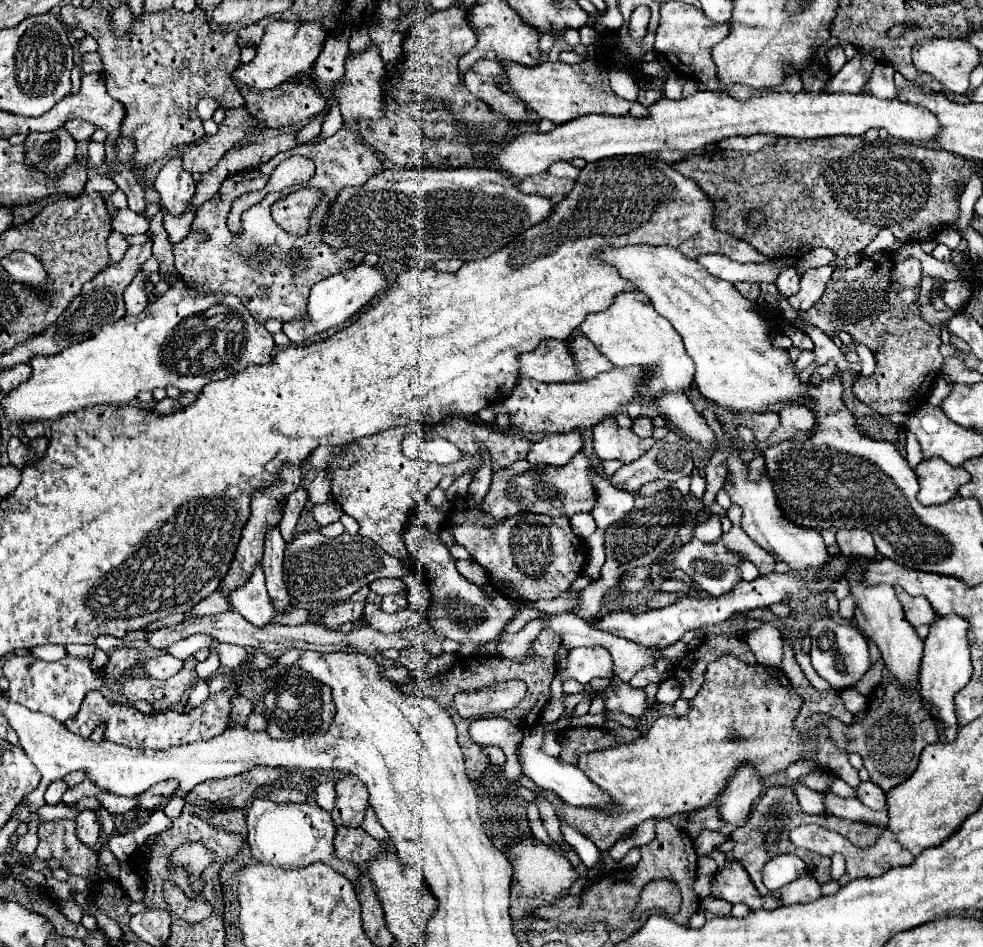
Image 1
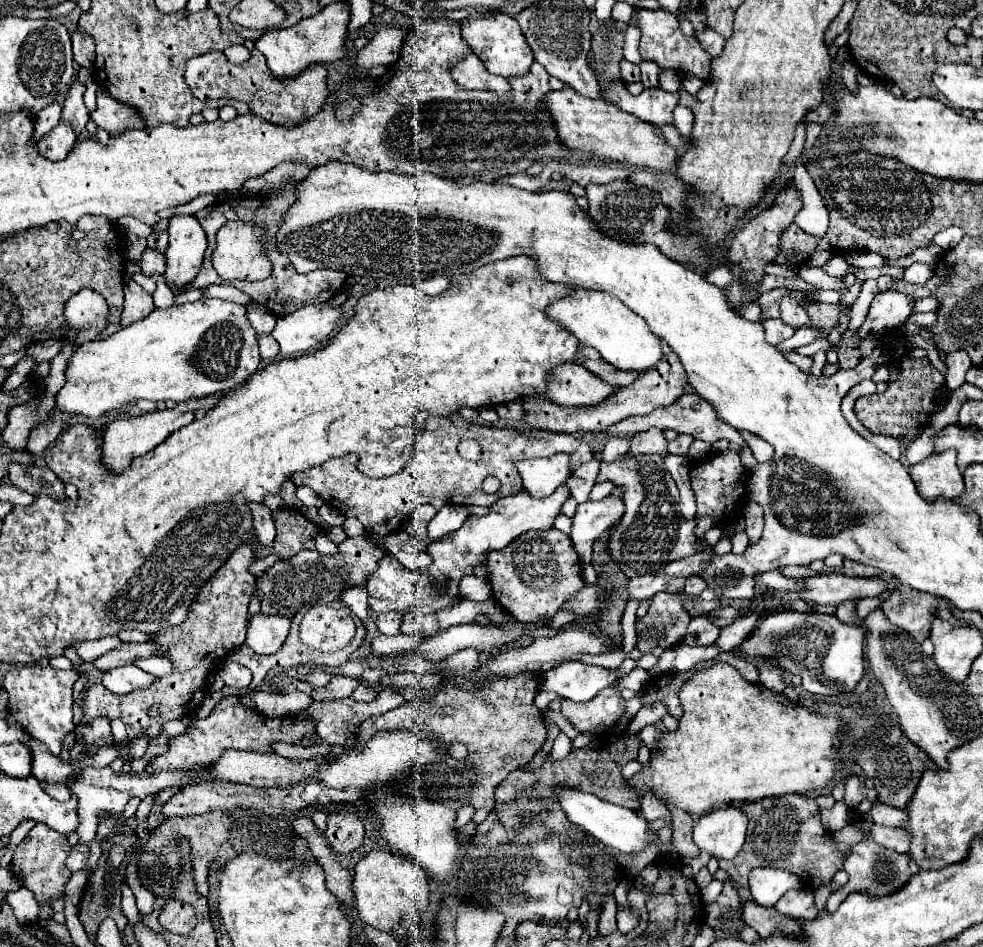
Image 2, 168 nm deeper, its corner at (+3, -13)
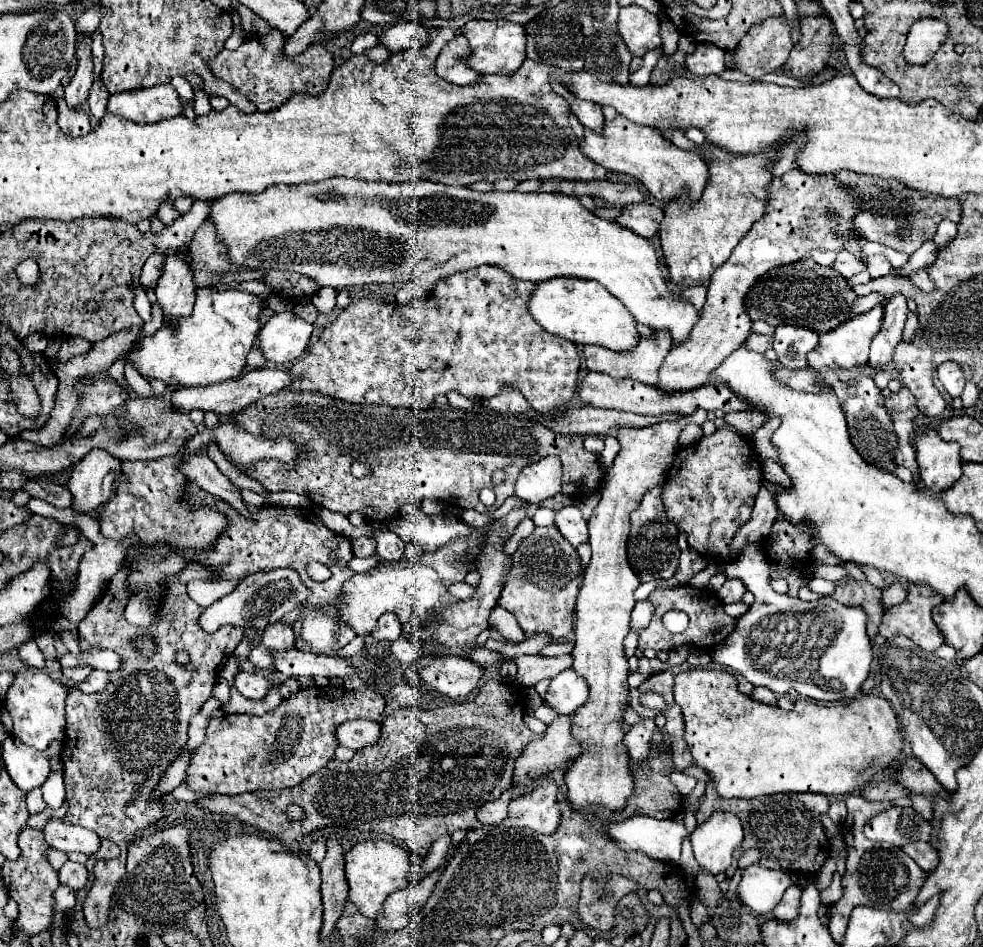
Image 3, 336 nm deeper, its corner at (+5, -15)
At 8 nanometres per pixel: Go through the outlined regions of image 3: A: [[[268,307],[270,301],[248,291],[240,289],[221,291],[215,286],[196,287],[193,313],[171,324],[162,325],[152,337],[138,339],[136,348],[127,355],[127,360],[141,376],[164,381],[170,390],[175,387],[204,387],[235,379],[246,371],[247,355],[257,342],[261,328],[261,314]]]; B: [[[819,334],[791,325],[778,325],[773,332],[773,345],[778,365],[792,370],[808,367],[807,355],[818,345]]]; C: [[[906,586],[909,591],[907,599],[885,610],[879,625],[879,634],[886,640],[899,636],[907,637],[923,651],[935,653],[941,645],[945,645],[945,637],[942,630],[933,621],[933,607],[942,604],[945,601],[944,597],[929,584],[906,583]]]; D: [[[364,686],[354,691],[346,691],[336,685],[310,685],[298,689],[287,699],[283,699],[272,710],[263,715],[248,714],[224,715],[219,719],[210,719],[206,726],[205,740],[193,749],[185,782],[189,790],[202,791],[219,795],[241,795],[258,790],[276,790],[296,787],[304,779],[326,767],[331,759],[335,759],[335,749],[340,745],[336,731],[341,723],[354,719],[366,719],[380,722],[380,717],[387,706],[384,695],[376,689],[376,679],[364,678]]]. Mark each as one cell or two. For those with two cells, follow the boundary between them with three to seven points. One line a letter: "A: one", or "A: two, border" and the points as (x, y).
A: one
B: one
C: one
D: one

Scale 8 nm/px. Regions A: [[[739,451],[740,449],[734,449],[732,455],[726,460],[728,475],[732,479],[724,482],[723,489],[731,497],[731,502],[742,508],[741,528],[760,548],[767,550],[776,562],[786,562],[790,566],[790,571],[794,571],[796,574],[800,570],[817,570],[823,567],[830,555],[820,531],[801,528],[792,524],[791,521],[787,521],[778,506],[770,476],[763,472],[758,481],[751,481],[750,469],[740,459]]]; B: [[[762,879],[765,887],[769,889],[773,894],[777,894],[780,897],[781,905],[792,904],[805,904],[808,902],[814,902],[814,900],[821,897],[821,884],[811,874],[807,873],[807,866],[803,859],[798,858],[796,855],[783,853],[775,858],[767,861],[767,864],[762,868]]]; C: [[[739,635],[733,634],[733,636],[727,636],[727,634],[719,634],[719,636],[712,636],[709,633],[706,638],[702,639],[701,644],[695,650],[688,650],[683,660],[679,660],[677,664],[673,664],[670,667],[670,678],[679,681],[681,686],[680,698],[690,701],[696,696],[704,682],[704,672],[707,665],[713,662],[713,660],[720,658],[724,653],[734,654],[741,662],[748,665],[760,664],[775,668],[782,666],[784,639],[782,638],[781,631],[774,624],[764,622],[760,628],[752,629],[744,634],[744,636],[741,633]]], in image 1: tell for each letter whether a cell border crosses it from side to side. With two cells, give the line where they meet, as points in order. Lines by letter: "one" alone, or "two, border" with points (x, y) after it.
A: one
B: two, border (808, 873), (783, 885), (777, 893)
C: two, border (744, 635), (745, 641), (757, 663)

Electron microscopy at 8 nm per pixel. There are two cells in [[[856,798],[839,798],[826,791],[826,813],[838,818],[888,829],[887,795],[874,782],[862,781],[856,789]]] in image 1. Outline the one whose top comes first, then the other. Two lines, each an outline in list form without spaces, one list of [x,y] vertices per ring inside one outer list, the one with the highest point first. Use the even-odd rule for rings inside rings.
[[[862,781],[856,789],[856,797],[871,810],[881,811],[887,808],[887,795],[874,782]]]
[[[827,790],[825,806],[826,813],[832,816],[850,820],[850,822],[860,822],[862,824],[888,829],[888,811],[886,809],[881,811],[871,810],[861,800],[858,800],[857,797],[839,798],[831,790]]]

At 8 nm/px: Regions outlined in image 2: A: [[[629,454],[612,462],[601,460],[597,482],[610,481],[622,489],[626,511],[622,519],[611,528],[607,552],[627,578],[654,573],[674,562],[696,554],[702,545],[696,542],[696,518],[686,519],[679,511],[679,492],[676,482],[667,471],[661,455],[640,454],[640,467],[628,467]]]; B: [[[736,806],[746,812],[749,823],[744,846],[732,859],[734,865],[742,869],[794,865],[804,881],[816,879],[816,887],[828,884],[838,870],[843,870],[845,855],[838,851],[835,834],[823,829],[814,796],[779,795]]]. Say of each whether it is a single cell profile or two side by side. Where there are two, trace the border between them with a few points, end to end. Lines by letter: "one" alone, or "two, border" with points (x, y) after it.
A: one
B: one

